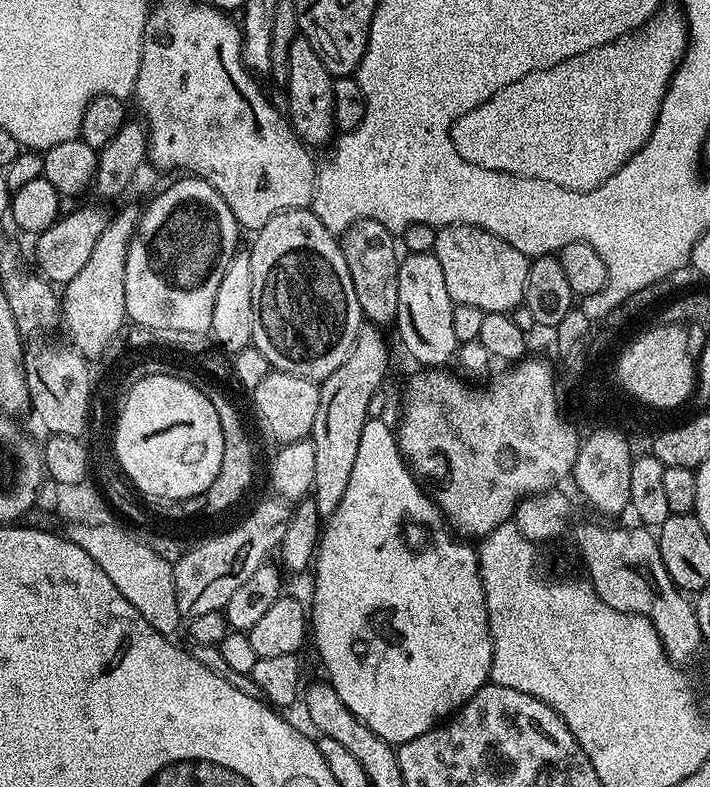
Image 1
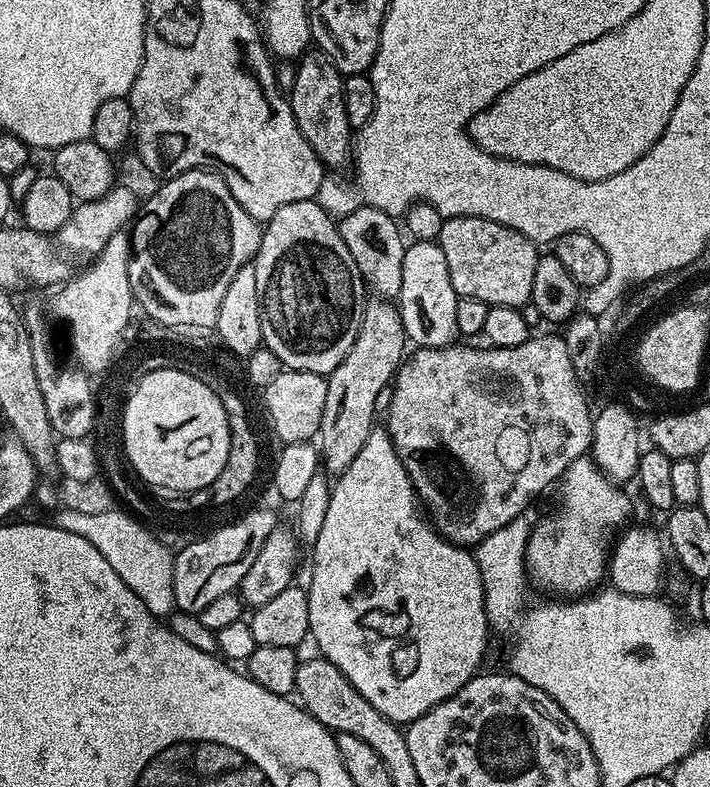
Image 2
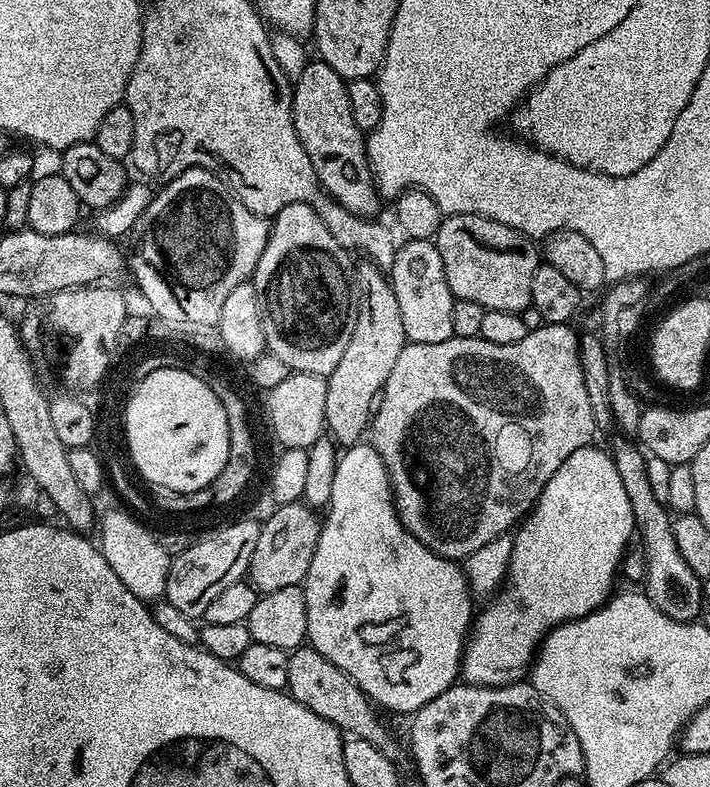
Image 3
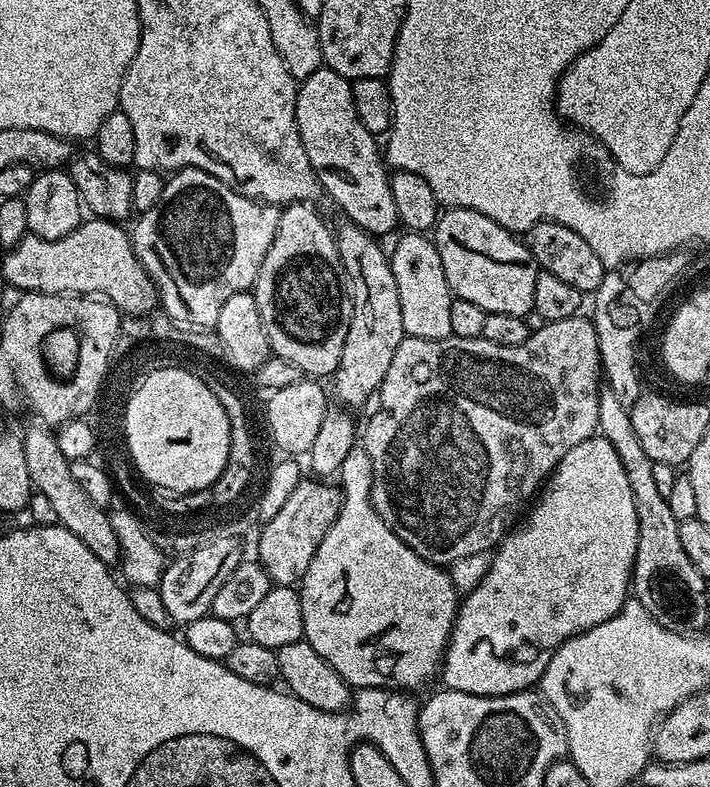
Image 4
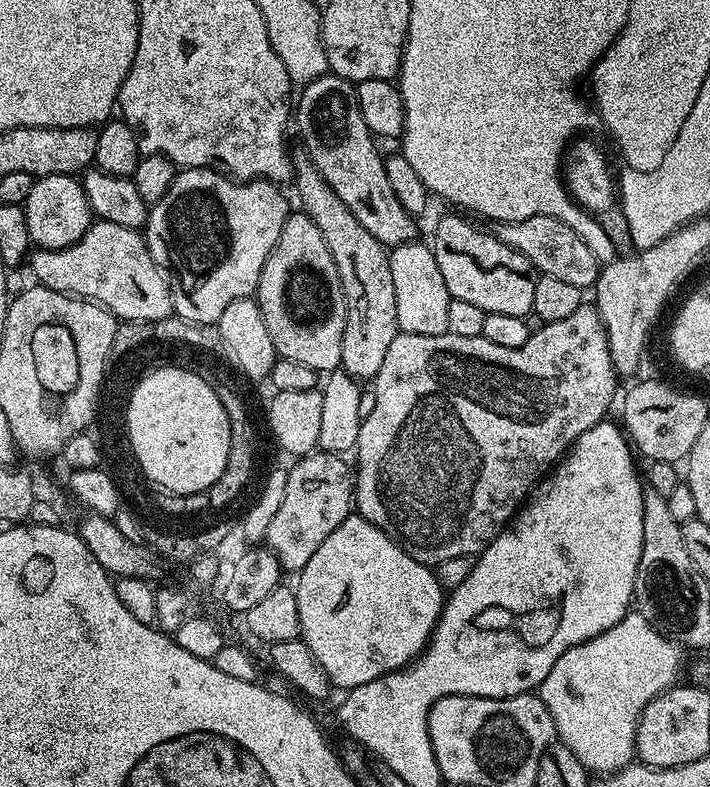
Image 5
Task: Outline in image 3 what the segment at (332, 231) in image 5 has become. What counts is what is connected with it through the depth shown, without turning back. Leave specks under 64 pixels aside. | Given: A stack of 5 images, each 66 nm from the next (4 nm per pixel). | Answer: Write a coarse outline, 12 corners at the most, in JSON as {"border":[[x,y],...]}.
{"border":[[354,268],[356,325],[326,378],[326,432],[361,443],[406,337],[391,279]]}

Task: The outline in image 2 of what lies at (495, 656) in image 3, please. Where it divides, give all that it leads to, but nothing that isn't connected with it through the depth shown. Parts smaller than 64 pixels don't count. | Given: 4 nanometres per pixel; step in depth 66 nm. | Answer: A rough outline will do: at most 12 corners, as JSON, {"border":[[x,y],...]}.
{"border":[[591,458],[558,484],[560,509],[529,531],[533,585],[591,593],[628,496]]}

